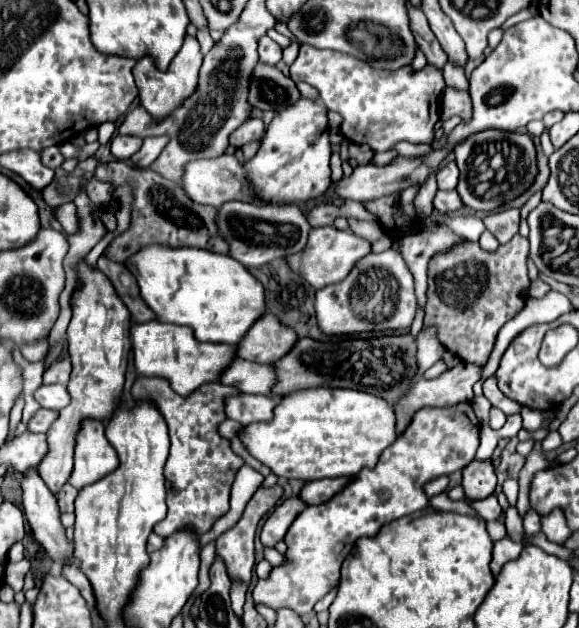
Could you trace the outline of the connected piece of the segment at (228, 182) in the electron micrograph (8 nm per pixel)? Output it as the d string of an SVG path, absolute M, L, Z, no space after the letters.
M222 155L216 159L198 159L198 161L190 161L184 167L184 179L182 179L182 189L186 191L186 195L200 205L210 205L210 207L222 207L222 203L226 201L246 201L246 203L256 203L254 199L248 199L248 191L244 191L244 169L238 163L238 159L234 155Z

